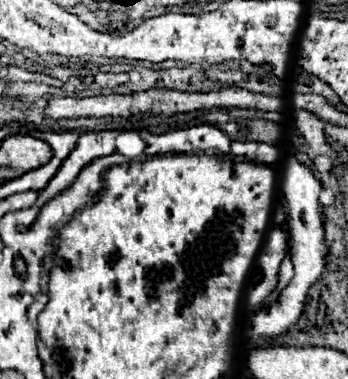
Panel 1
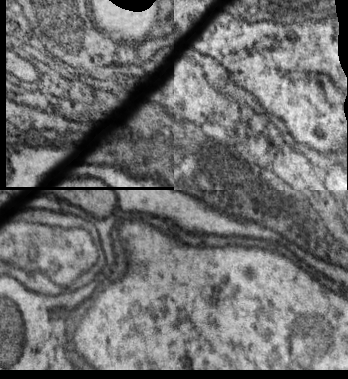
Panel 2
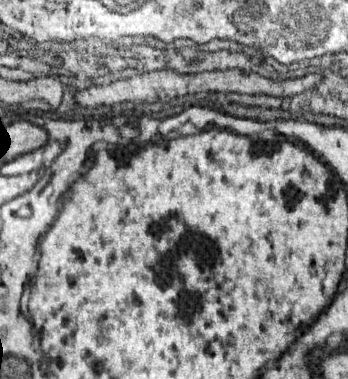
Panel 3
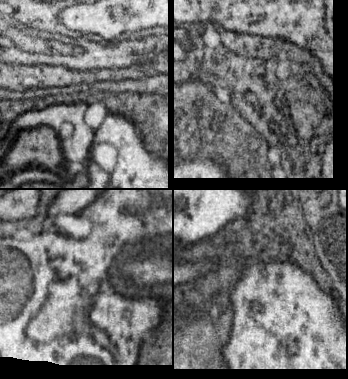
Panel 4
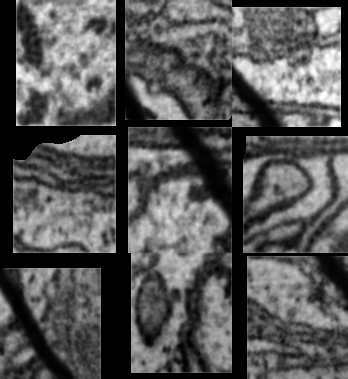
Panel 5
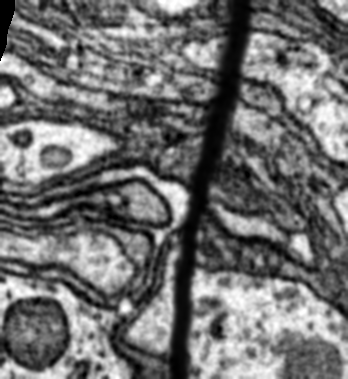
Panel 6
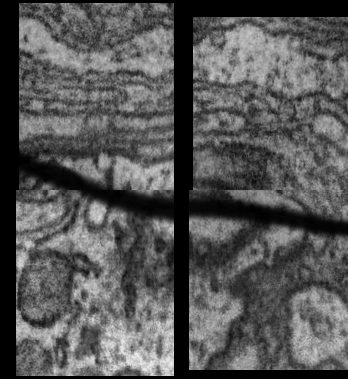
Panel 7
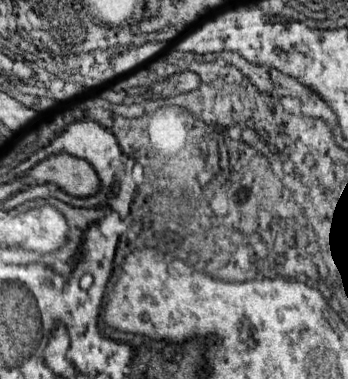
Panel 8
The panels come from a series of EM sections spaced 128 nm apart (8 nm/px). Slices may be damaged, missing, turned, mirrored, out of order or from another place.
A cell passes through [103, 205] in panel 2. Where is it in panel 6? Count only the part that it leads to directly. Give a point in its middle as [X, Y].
[142, 205]

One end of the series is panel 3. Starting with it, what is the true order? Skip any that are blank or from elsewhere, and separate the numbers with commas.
3, 1, 5, 7, 4, 8, 6, 2

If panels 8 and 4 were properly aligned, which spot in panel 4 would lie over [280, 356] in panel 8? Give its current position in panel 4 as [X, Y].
[272, 318]

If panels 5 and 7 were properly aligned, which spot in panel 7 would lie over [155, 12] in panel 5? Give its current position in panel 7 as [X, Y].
[300, 129]

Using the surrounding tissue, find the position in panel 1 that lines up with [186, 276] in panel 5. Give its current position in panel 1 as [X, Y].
[58, 266]

